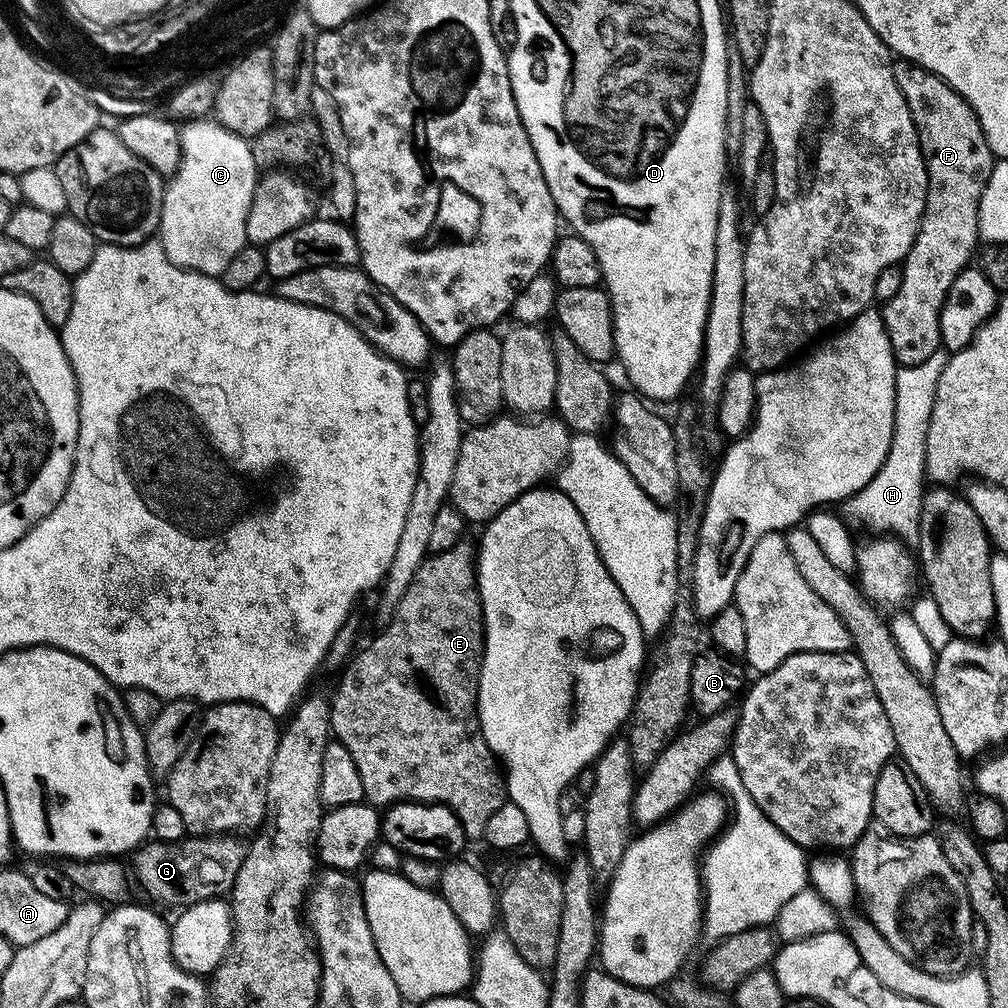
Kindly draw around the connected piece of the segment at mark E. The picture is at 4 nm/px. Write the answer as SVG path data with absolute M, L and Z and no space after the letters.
M461 542L450 546L450 550L429 555L427 560L418 566L410 586L406 586L406 594L398 602L392 615L387 617L384 632L380 632L364 649L361 647L347 661L344 673L336 684L336 693L330 696L330 732L335 743L346 746L350 756L354 758L354 766L358 766L358 775L362 778L364 800L373 806L391 806L401 800L415 800L422 804L444 804L462 822L465 837L483 837L486 822L494 815L498 806L506 803L506 776L492 755L486 738L480 729L480 715L476 712L476 699L480 685L480 664L484 661L484 607L480 605L480 591L476 585L476 548Z

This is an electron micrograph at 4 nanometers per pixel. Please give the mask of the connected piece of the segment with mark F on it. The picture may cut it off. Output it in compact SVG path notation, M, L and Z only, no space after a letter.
M897 59L892 69L894 82L898 82L898 90L902 90L902 98L906 98L910 106L910 114L914 118L928 175L928 193L924 212L920 216L920 229L916 232L908 255L902 261L904 270L902 287L898 290L898 294L894 294L894 298L883 301L882 304L886 334L890 338L890 350L897 365L904 368L918 366L942 348L940 343L942 306L946 302L946 294L950 286L954 286L954 278L958 278L961 270L969 267L977 255L976 244L981 243L978 202L982 202L982 190L986 190L986 182L990 182L994 157L984 137L978 114L974 114L971 106L941 76L935 76L930 70L911 64L909 60Z

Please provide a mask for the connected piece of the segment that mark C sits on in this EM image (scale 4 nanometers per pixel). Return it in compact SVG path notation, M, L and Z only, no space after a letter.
M193 118L179 129L180 166L172 173L164 189L158 239L172 264L189 272L219 277L230 266L230 258L248 244L246 218L256 189L258 165L251 143L245 137L226 130L212 118Z

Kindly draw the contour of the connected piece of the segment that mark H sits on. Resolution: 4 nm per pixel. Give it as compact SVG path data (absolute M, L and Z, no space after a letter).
M895 400L894 430L890 450L878 474L870 482L841 503L841 515L856 521L878 534L891 534L903 543L918 541L921 504L926 491L925 458L929 411L918 402Z

